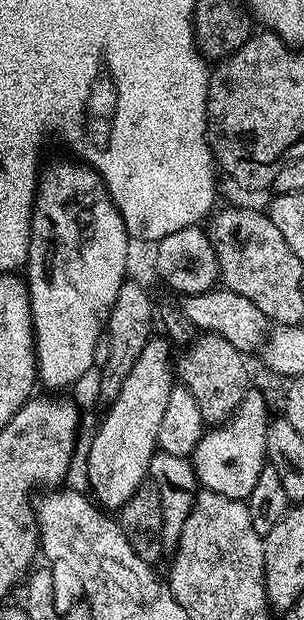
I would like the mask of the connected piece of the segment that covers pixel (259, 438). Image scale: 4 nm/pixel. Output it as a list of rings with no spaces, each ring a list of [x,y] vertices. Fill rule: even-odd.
[[[249,388],[241,400],[241,404],[235,409],[230,419],[222,424],[210,427],[202,436],[189,457],[192,466],[195,467],[195,478],[204,490],[212,490],[221,496],[246,500],[253,492],[253,484],[257,484],[257,476],[261,476],[267,461],[267,428],[269,425],[269,413],[267,414],[267,398],[261,391]]]

